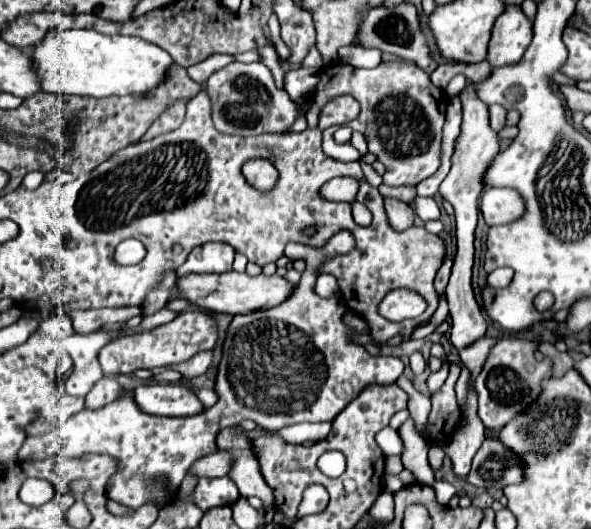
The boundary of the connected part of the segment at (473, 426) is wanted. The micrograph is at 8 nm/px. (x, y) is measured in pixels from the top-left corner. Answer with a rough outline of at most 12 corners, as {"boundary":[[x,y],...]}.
{"boundary":[[468,378],[462,426],[440,448],[456,474],[468,474],[484,442],[476,394]]}

